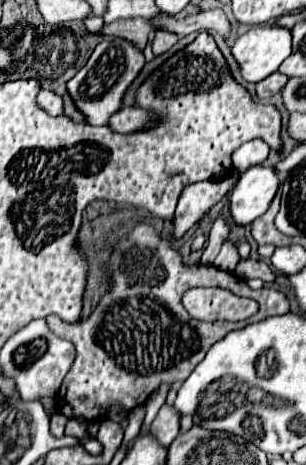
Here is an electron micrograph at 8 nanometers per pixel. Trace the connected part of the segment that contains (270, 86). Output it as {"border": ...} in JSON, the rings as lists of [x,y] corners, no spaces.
{"border":[[[280,72],[270,74],[266,80],[262,80],[262,82],[256,84],[256,94],[258,94],[258,98],[270,98],[270,96],[274,96],[276,92],[282,90],[282,86],[286,84],[286,80],[288,80],[288,78],[286,78],[284,74],[280,74]]]}

